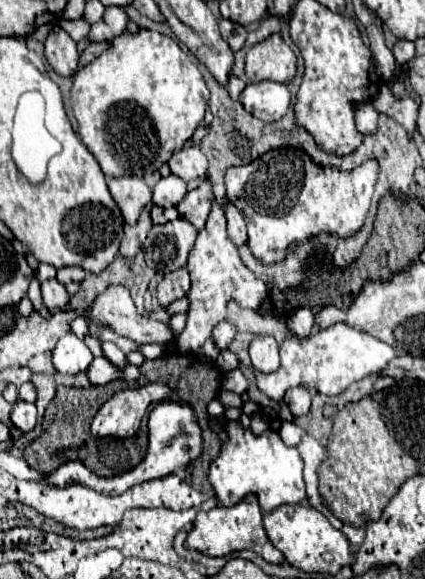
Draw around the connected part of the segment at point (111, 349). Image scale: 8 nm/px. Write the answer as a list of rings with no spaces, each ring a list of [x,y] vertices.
[[[102,342],[102,350],[104,350],[104,354],[106,354],[106,358],[112,362],[112,364],[116,364],[118,368],[124,368],[124,366],[128,366],[128,360],[126,360],[126,354],[116,346],[116,344],[112,344],[112,342]]]

